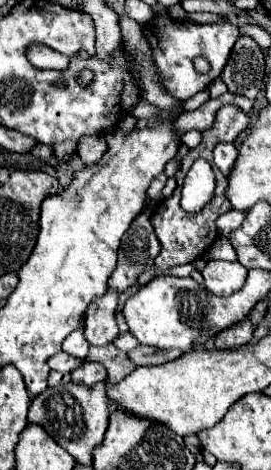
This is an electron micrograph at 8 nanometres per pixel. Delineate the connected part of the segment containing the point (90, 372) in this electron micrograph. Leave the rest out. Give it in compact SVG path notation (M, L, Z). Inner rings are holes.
M85 361L83 367L79 367L77 371L71 373L73 383L81 383L81 385L95 385L99 381L107 381L107 371L101 363L91 363Z

